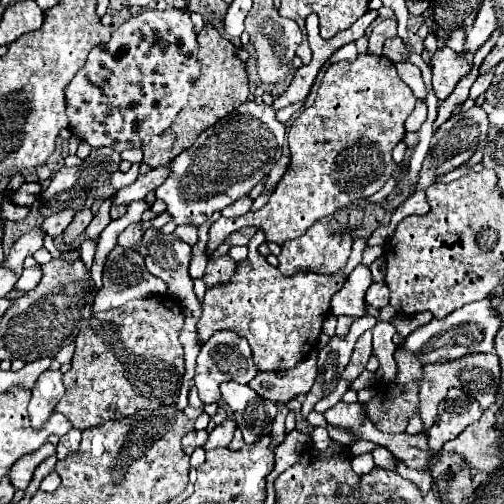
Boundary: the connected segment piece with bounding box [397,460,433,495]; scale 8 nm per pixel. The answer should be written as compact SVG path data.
M397 460L397 473L401 475L401 477L405 477L405 479L409 479L419 491L421 491L421 495L427 495L429 491L431 491L431 475L429 475L429 471L413 471L413 469L409 469L409 467L405 467L402 461Z

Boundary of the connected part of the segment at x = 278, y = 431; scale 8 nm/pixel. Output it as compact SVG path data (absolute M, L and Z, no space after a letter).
M277 403L277 415L275 415L275 419L273 419L273 423L271 423L271 433L273 433L273 445L277 445L277 443L283 443L283 439L285 439L285 415L287 415L287 405L285 403Z

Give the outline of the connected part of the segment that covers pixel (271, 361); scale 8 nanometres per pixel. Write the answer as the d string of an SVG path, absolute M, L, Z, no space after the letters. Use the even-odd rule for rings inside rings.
M257 231L249 241L249 255L245 261L237 263L233 279L229 279L229 283L221 283L221 287L207 289L203 297L203 315L197 323L199 341L205 343L219 329L231 329L249 341L253 363L257 363L257 369L293 369L315 347L315 341L323 329L323 321L329 315L331 297L343 287L349 273L361 263L365 241L367 239L355 239L349 263L345 263L345 267L337 271L337 275L317 275L301 271L285 277L259 253L257 247L265 243L265 235L263 231Z

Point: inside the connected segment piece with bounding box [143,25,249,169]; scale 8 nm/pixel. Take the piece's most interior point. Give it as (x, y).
(222, 86)

